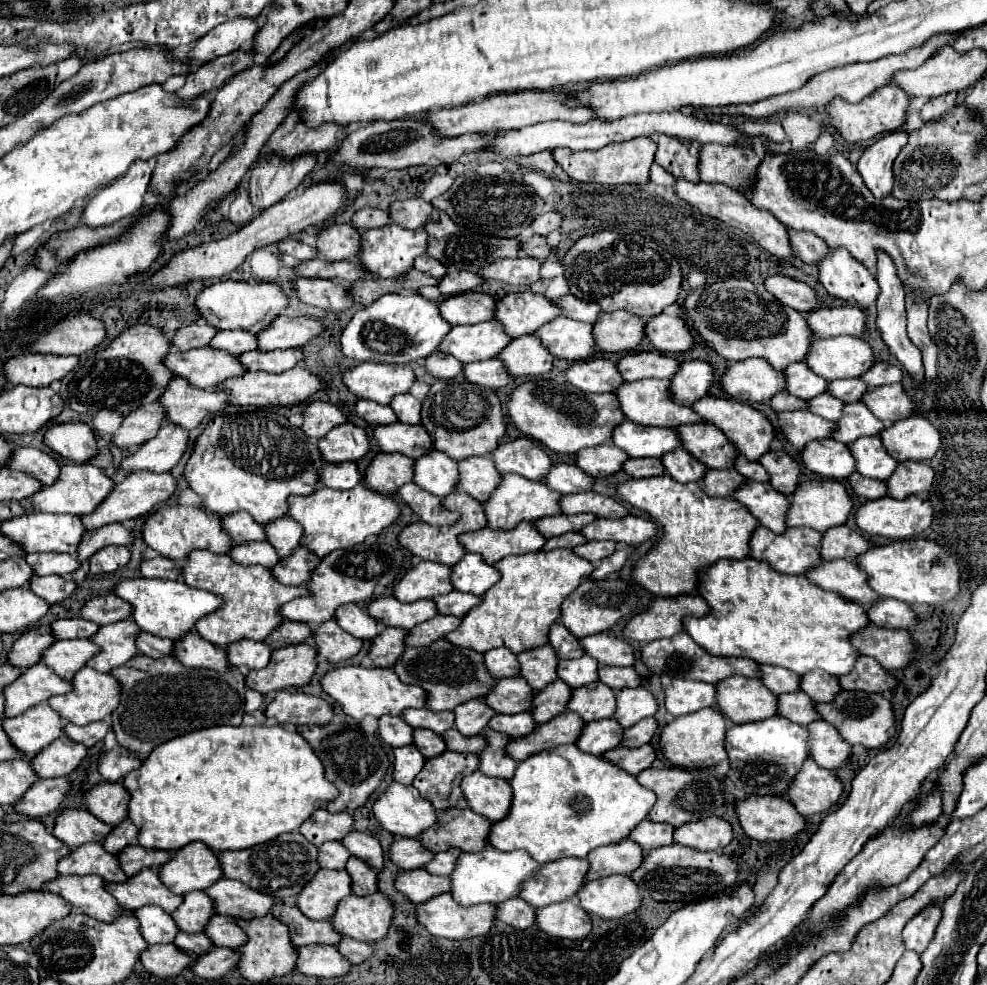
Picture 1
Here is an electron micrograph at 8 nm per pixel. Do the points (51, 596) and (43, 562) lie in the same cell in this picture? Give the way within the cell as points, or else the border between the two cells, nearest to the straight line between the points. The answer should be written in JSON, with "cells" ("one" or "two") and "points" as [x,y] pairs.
{"cells":"two","points":[[35,575],[56,575],[59,577],[70,578]]}

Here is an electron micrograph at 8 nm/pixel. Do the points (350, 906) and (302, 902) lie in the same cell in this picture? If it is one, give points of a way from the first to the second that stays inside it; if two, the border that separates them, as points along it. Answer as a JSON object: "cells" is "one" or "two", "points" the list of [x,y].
{"cells":"two","points":[[331,920],[333,918],[333,915],[335,914],[336,908],[338,907],[338,902],[341,902],[345,897],[348,897],[349,895],[353,894]]}

